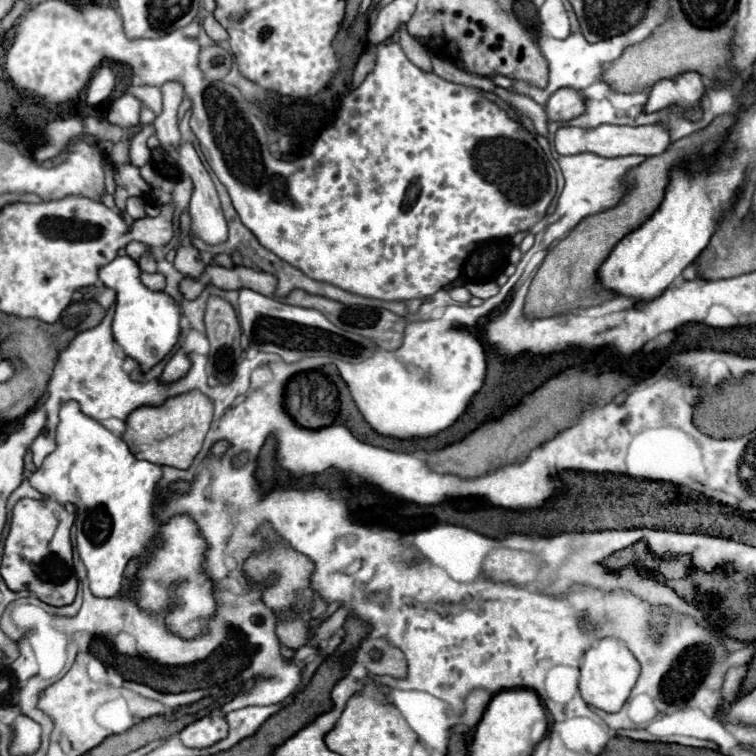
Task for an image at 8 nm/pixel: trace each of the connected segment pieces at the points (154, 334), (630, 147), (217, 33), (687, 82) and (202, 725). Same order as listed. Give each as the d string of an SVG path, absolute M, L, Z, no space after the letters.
M117 256L113 262L99 270L99 280L117 292L117 308L113 316L113 336L123 352L135 358L143 370L155 366L165 354L171 352L179 338L181 310L165 292L153 292L139 280L141 270L129 256Z
M601 124L595 130L583 130L583 128L571 128L561 126L555 132L553 146L557 154L577 154L577 152L595 152L605 158L617 158L617 156L657 156L667 150L671 138L665 124L647 124L647 126L615 126L615 124Z
M209 14L209 16L203 20L203 28L205 28L205 32L207 32L215 42L223 42L223 40L229 38L229 34L225 32L225 28L221 28L221 24L217 24L217 20L215 20L213 14Z
M683 72L675 78L665 78L653 84L649 100L645 104L645 112L657 112L667 104L679 104L685 108L685 116L689 120L701 118L701 96L705 94L703 78L697 72Z
M219 714L199 718L179 732L179 738L187 748L209 748L215 742L223 740L225 736L227 736L227 722Z

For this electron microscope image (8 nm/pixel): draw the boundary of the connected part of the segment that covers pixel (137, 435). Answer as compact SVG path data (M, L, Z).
M191 390L187 394L179 394L165 400L161 406L135 408L125 420L127 428L121 438L127 442L129 450L139 460L149 460L159 466L189 468L195 454L201 450L211 420L213 420L213 402L199 390Z

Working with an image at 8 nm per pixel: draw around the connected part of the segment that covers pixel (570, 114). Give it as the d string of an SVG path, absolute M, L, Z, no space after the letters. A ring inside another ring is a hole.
M561 88L547 100L545 112L551 122L567 122L585 112L585 102L577 90Z

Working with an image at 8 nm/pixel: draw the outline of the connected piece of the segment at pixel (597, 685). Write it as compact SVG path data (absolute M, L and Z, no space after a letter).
M601 638L583 654L581 676L579 676L581 696L589 706L601 708L605 712L619 712L625 700L629 698L629 692L635 686L637 676L639 676L639 662L635 660L635 656L617 640Z

